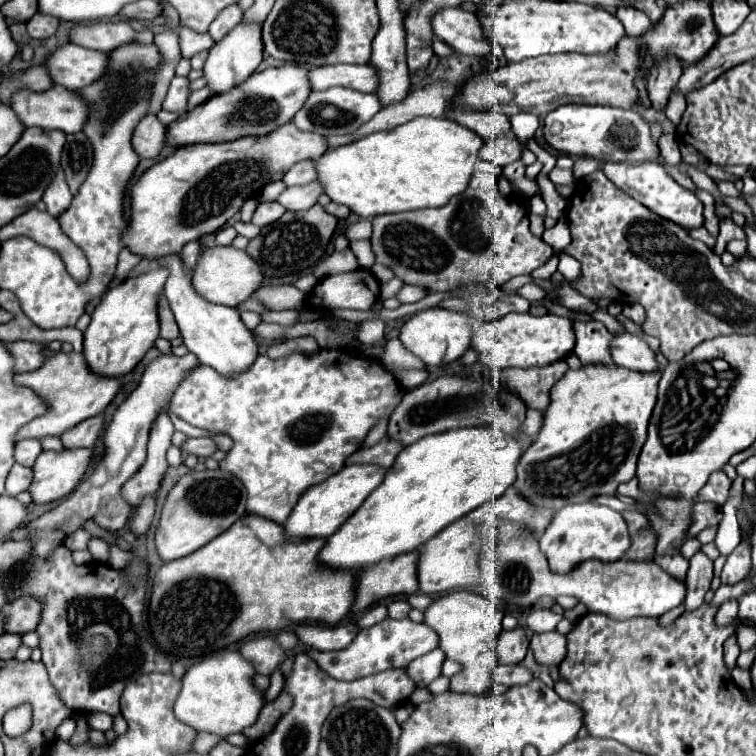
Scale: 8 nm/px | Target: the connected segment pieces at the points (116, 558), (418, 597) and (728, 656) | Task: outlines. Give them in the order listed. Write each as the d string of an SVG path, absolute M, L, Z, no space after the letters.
M110 543L108 547L110 547L110 557L108 557L108 565L110 565L112 569L122 569L122 567L126 567L126 565L130 563L132 555L130 555L128 551L122 551L122 549L118 549L118 547L114 545L114 543Z
M416 593L416 595L410 595L408 597L408 603L414 607L414 609L418 609L418 611L426 611L430 605L432 605L432 597L428 597L428 595L424 595L424 593Z
M730 637L730 639L724 643L724 663L726 663L728 671L734 669L738 655L740 655L740 647L738 647L738 643L736 643L736 637Z

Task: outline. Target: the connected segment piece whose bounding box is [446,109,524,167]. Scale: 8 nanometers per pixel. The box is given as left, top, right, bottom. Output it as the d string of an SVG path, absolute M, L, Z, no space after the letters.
M446 111L446 117L476 131L484 139L480 157L506 167L522 157L524 147L512 131L510 119L496 111Z

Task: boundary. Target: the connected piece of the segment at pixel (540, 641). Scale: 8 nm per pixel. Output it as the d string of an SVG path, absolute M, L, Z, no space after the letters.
M556 631L538 633L530 641L530 651L534 653L536 663L560 665L560 661L566 655L566 637Z

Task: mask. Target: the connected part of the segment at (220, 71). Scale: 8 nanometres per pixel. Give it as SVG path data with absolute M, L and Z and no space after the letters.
M238 23L236 29L232 29L224 39L216 41L214 47L210 49L210 55L204 65L204 77L208 79L208 87L212 93L228 91L242 81L246 81L256 67L262 63L262 53L264 53L264 43L260 35L260 27L248 27L248 23Z

